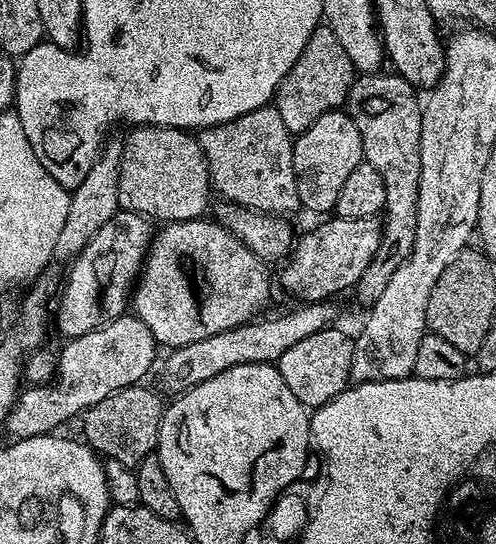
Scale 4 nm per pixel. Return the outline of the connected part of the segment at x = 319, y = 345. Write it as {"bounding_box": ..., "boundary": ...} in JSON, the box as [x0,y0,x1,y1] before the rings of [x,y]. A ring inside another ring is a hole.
{"bounding_box":[277,325,354,409],"boundary":[[[332,325],[313,333],[313,337],[297,341],[297,345],[290,347],[286,353],[281,353],[277,366],[281,377],[285,377],[285,385],[289,385],[293,392],[293,397],[297,397],[297,401],[301,401],[304,407],[314,409],[347,390],[352,382],[354,348],[352,336],[347,336],[339,325]]]}

